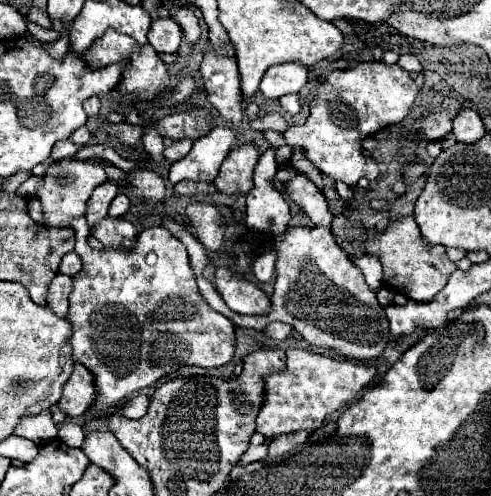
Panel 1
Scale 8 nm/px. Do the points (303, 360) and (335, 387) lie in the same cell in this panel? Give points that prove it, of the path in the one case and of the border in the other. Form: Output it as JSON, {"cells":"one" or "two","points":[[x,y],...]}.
{"cells":"one","points":[[324,371]]}

